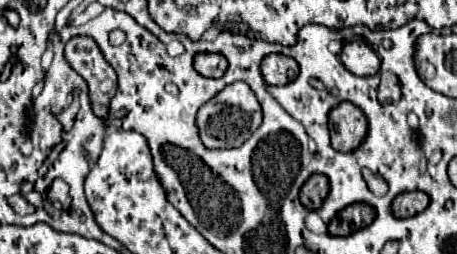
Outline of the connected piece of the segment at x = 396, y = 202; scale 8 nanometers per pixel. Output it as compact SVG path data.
M411 191L411 193L401 193L393 199L393 215L403 219L403 217L413 217L421 213L429 205L429 197L423 191Z

